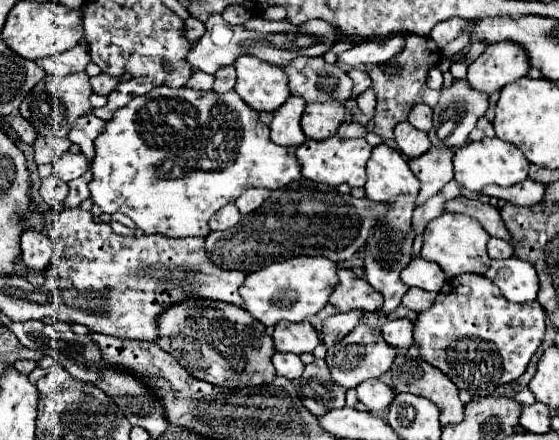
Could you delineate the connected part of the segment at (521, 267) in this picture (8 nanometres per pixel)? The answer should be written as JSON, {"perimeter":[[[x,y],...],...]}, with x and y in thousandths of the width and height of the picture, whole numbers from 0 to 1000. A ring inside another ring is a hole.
{"perimeter":[[[927,584],[880,593],[880,602],[869,616],[869,630],[898,657],[909,684],[919,689],[955,684],[966,652],[959,611],[945,593],[934,593]]]}

